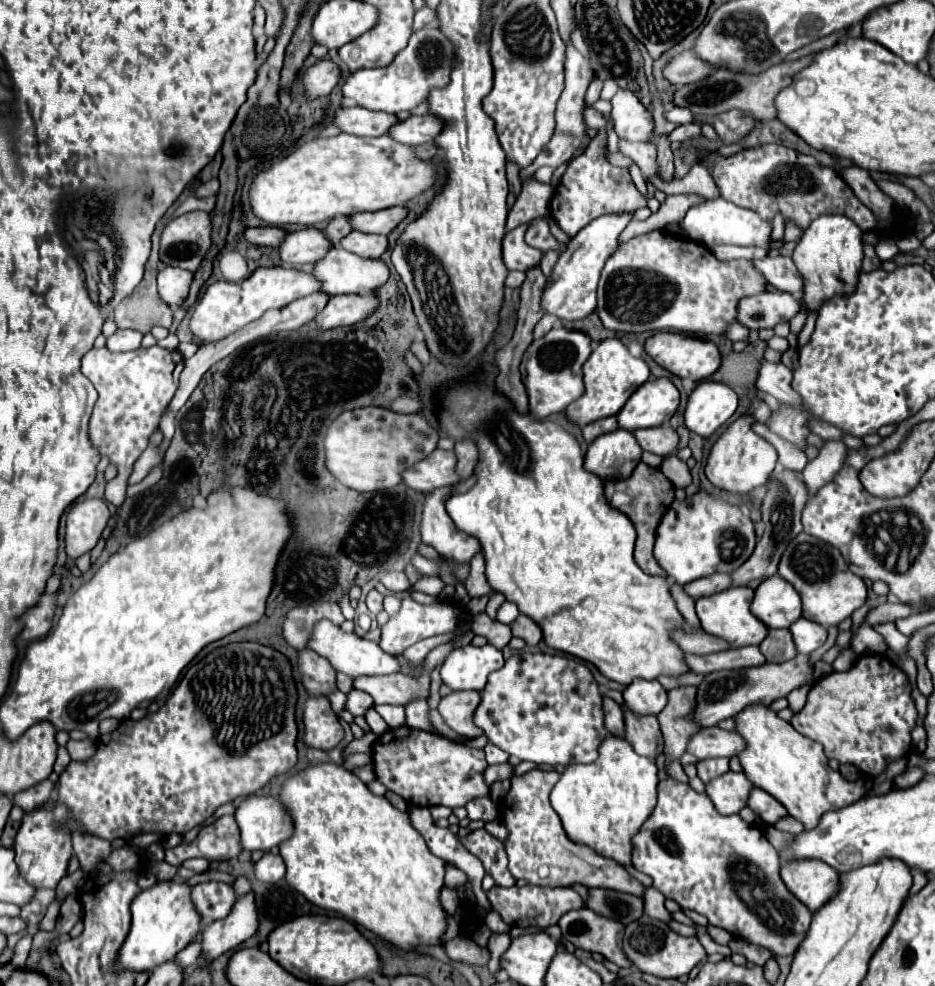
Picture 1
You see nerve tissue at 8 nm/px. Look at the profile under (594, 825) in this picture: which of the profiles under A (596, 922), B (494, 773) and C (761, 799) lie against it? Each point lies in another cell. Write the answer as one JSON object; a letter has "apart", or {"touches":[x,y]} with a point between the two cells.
{"A":"apart","B":"apart","C":"apart"}

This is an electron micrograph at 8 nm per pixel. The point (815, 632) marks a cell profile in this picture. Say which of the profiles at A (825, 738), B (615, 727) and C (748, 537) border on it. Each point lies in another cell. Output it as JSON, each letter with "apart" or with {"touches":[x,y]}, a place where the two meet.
{"A":"apart","B":"apart","C":"apart"}

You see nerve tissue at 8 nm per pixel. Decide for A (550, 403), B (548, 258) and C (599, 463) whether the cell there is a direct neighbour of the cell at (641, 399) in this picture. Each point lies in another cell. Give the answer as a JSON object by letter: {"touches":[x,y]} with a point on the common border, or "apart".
{"A":"apart","B":"apart","C":{"touches":[625,429]}}

